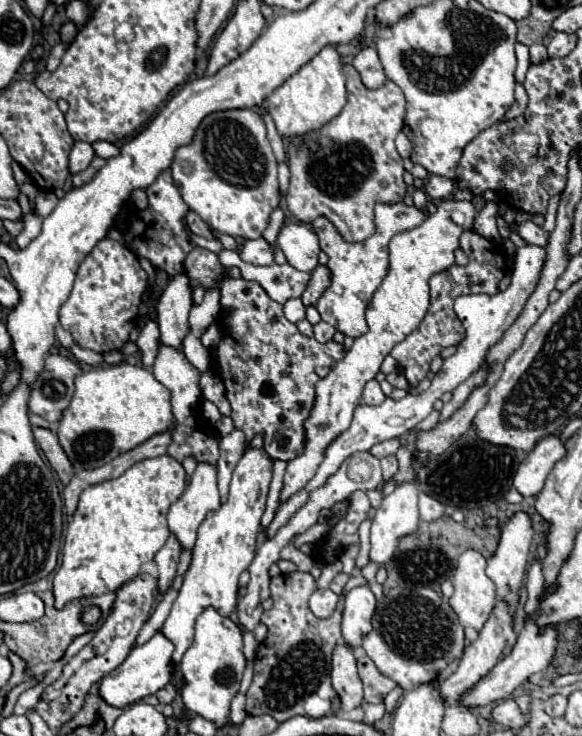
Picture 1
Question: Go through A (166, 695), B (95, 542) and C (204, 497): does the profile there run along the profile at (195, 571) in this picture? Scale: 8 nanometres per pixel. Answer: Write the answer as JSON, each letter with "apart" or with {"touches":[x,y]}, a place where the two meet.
{"A":{"touches":[175,686]},"B":"apart","C":{"touches":[201,523]}}

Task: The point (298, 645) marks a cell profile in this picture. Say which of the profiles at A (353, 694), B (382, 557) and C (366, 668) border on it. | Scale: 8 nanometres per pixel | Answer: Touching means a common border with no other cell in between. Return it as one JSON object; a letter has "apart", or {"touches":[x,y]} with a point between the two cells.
{"A":{"touches":[330,671]},"B":"apart","C":"apart"}

